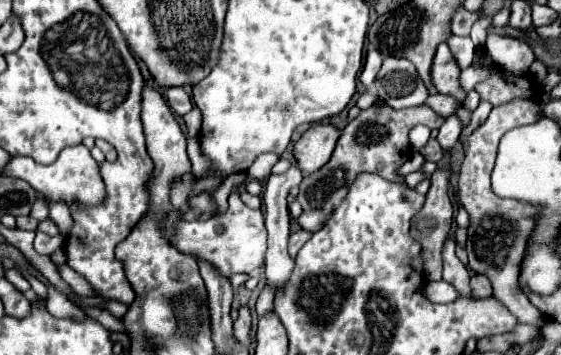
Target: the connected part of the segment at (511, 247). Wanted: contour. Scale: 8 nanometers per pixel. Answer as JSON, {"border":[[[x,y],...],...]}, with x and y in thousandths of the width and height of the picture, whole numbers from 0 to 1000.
{"border":[[[914,279],[911,290],[897,290],[889,301],[879,301],[868,341],[847,363],[836,386],[822,386],[829,448],[818,487],[818,566],[836,600],[840,634],[836,634],[836,673],[832,673],[832,718],[836,718],[836,752],[847,769],[868,775],[879,803],[879,831],[929,904],[943,915],[964,921],[971,910],[961,870],[954,870],[939,831],[925,820],[925,741],[932,730],[939,673],[957,628],[957,606],[964,600],[964,583],[950,583],[943,572],[925,572],[918,561],[897,561],[886,555],[875,532],[875,487],[886,439],[889,392],[925,358],[925,352],[947,352],[957,346],[968,330],[964,301],[954,285],[943,279]]]}

